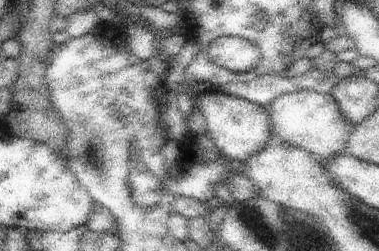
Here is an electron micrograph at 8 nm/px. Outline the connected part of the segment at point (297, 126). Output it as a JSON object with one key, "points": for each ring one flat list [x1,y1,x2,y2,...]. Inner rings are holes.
{"points":[[311,91,285,93,271,101,271,105,267,107,267,113,271,121,271,137,275,141,303,149,311,153,313,159,319,163,329,161,335,155,349,155,347,139,355,127,345,119,345,115,341,115,341,109,337,107,331,95,321,95]]}

